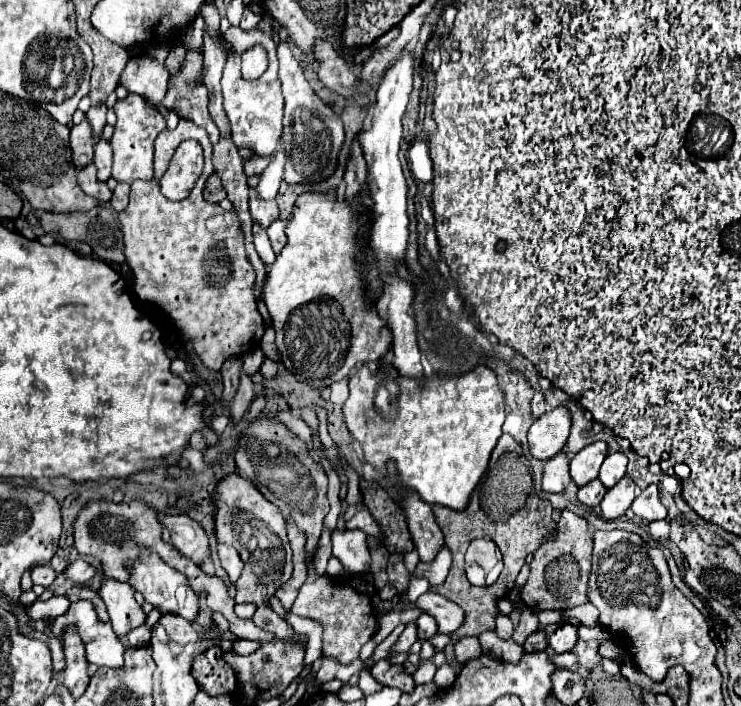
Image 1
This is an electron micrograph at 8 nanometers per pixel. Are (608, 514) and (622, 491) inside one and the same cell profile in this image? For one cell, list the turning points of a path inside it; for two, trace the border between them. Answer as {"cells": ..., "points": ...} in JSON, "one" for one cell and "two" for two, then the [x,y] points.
{"cells":"one","points":[[611,501]]}

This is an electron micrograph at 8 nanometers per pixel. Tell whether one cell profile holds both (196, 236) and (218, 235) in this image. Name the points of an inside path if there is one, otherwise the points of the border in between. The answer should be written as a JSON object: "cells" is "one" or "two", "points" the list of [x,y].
{"cells":"one","points":[[208,241]]}

